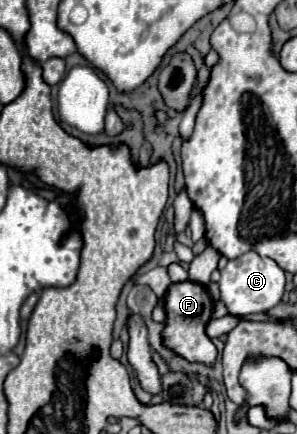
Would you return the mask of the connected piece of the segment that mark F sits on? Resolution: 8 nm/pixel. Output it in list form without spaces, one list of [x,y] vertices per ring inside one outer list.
[[[190,280],[176,282],[166,290],[164,310],[166,310],[166,322],[162,328],[162,344],[188,362],[214,366],[218,358],[218,348],[214,346],[212,338],[206,334],[206,326],[214,310],[214,300],[210,298],[208,288]]]

